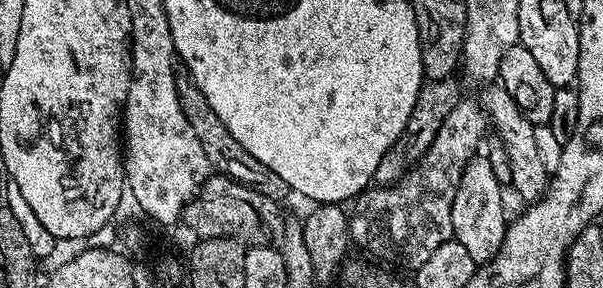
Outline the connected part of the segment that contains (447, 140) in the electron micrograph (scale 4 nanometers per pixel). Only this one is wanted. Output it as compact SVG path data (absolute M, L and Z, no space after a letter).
M468 98L458 100L451 114L443 118L435 142L431 142L427 154L423 154L409 175L398 180L395 187L373 186L356 197L357 217L354 215L349 221L352 243L394 264L389 265L394 269L416 270L423 266L443 242L454 239L451 206L455 202L455 190L459 178L463 178L463 170L478 155L486 136L484 107Z

